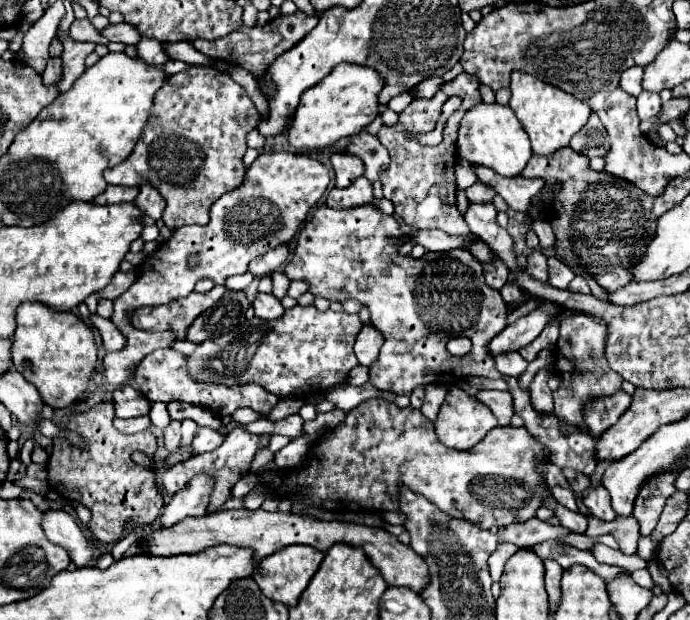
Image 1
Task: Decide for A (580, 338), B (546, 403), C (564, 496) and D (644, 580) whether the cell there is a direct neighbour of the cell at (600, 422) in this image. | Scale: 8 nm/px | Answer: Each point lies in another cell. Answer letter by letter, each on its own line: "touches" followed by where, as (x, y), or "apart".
A: touches (594, 399)
B: apart
C: apart
D: apart

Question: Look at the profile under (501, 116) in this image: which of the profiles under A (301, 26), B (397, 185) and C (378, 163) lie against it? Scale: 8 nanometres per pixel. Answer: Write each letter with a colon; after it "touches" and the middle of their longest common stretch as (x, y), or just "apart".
A: apart
B: touches (459, 126)
C: apart

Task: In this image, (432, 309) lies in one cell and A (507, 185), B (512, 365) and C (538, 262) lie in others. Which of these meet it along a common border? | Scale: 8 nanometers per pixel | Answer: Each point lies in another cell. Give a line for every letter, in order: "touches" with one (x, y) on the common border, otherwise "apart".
A: apart
B: touches (498, 369)
C: apart

